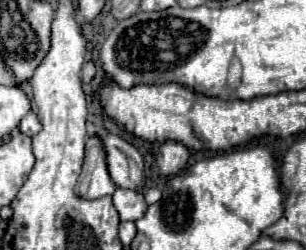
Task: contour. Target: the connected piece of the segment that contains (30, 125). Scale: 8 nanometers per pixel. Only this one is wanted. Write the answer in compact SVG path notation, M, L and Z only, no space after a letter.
M34 113L26 115L26 117L22 119L22 123L20 123L20 131L22 131L24 135L28 135L28 137L36 135L36 133L40 131L40 123L38 123L38 117L36 117Z

